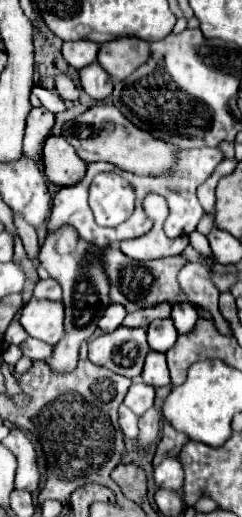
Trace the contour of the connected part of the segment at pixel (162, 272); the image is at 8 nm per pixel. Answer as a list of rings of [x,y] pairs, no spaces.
[[[104,248],[102,256],[104,256],[102,264],[106,264],[106,276],[110,280],[110,300],[116,304],[122,304],[126,312],[136,312],[140,308],[156,306],[160,302],[170,302],[172,298],[180,294],[176,276],[188,264],[188,260],[182,254],[138,262],[138,260],[124,256],[118,248]]]

